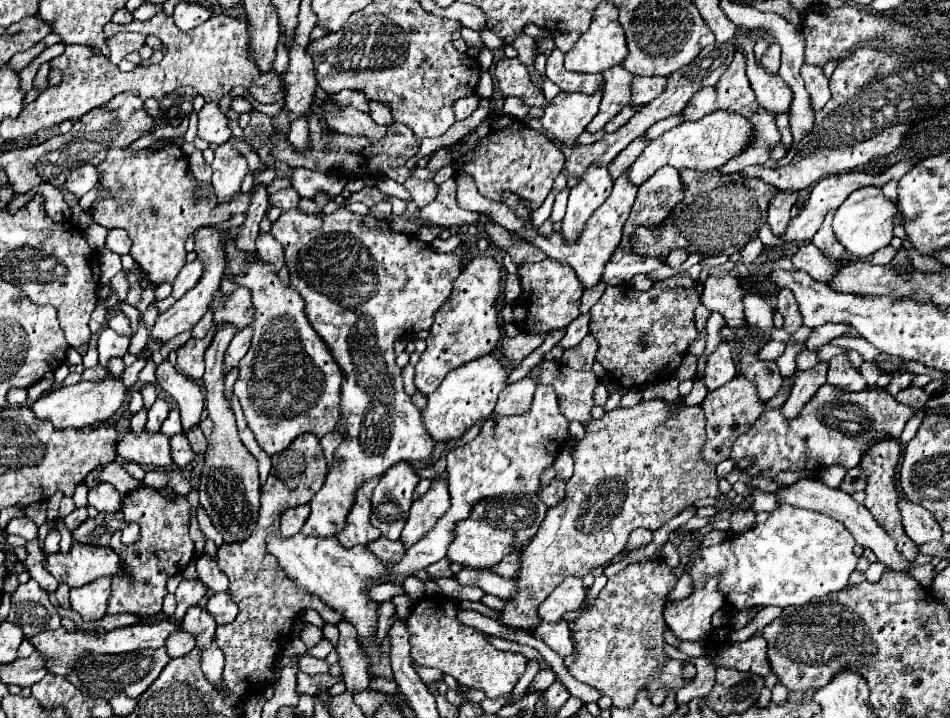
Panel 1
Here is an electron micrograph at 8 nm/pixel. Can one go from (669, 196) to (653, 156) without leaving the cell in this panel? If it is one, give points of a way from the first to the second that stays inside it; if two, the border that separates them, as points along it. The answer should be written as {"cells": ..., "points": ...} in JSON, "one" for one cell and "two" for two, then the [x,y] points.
{"cells":"two","points":[[639,186],[645,183],[646,179],[649,179],[656,171],[661,170],[662,167],[670,166],[679,170]]}

